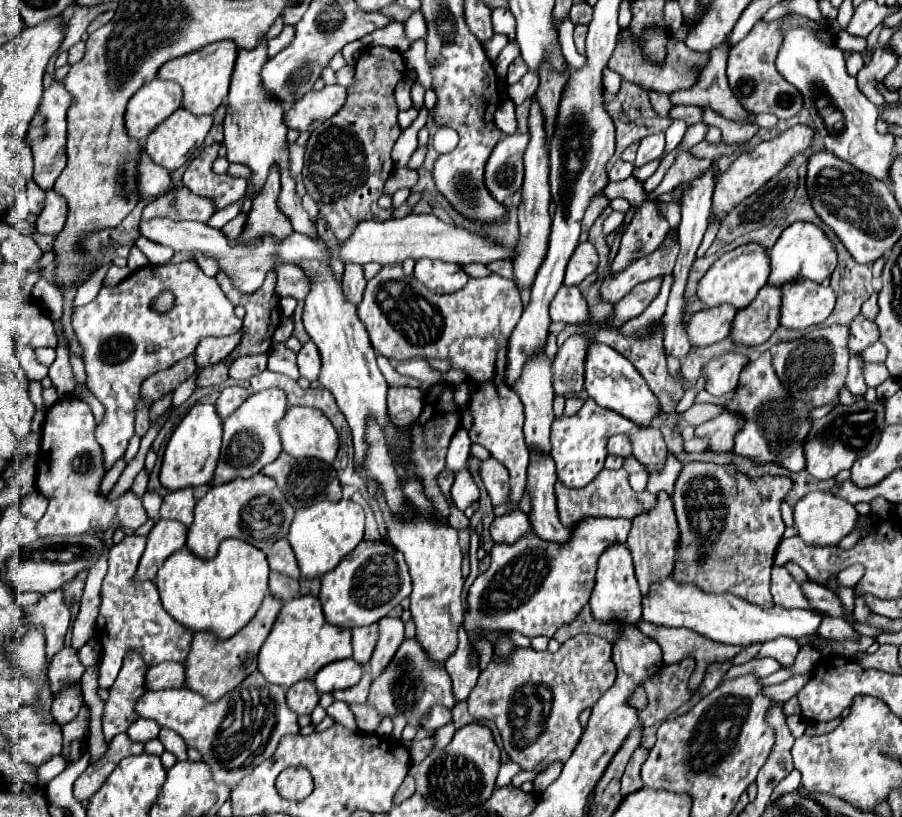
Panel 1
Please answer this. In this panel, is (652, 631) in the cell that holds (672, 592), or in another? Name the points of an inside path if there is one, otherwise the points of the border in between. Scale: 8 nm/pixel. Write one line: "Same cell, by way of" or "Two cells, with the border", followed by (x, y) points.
Two cells, with the border (642, 618), (662, 627), (691, 629), (712, 641), (734, 646)

